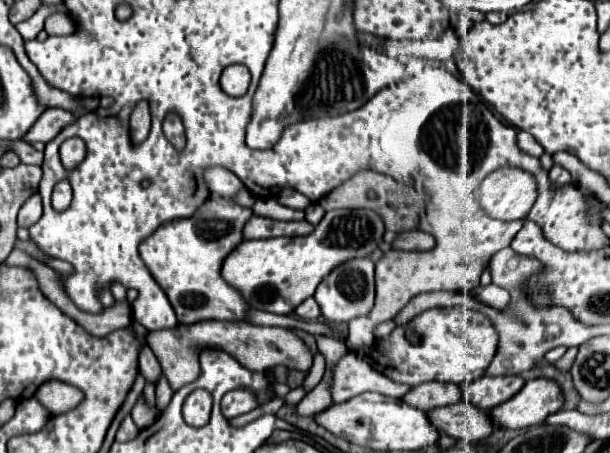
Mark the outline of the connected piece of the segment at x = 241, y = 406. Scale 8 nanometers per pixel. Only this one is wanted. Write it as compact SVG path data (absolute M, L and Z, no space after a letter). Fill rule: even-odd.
M240 390L240 394L230 394L230 404L226 404L226 408L224 408L224 416L230 420L230 418L246 414L254 408L256 408L254 394L250 390Z

